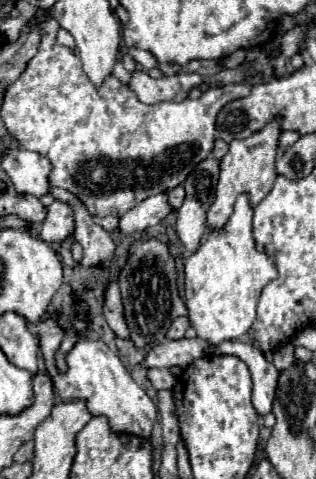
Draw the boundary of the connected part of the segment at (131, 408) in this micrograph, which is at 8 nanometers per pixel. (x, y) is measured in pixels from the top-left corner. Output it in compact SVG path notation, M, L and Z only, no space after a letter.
M44 320L38 324L28 324L32 332L38 334L42 356L46 370L50 372L54 386L62 400L84 400L88 406L88 412L92 416L106 416L110 422L112 432L126 432L132 436L138 436L140 440L148 442L152 438L152 426L158 418L156 404L146 396L146 392L132 380L128 370L122 366L120 358L110 352L110 348L104 342L92 342L92 340L80 340L70 354L66 356L68 372L58 372L54 364L54 354L62 342L62 328L56 326L56 320Z

